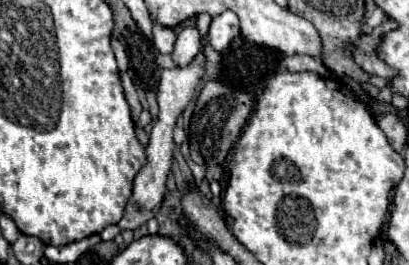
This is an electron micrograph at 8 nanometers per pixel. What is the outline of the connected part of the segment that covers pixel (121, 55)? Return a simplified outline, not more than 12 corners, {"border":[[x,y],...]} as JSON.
{"border":[[113,37],[110,44],[120,72],[129,69],[125,47]]}

